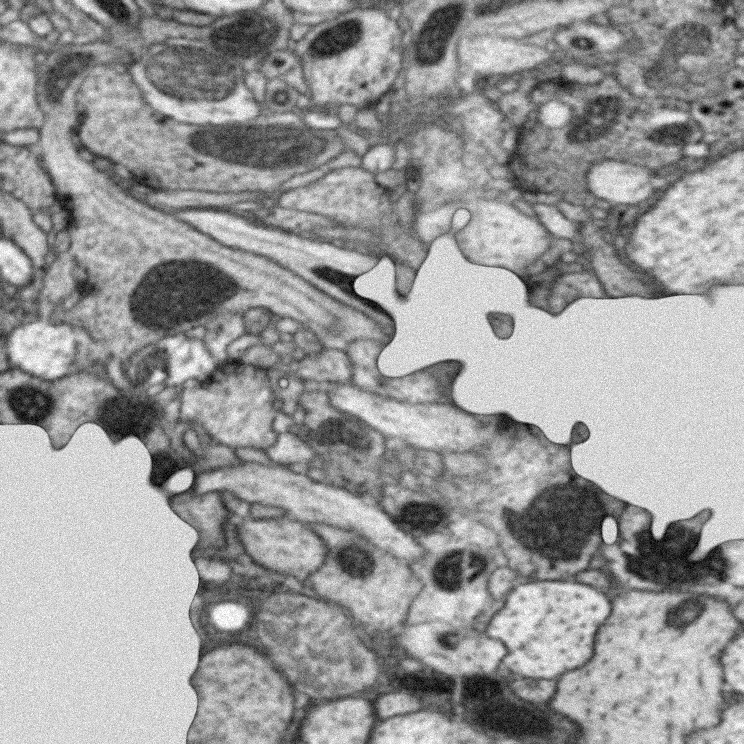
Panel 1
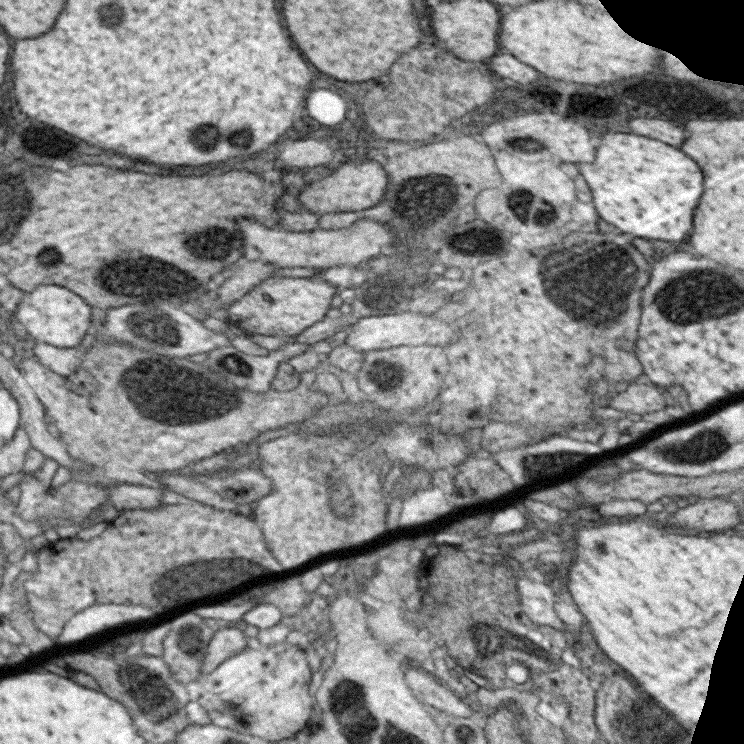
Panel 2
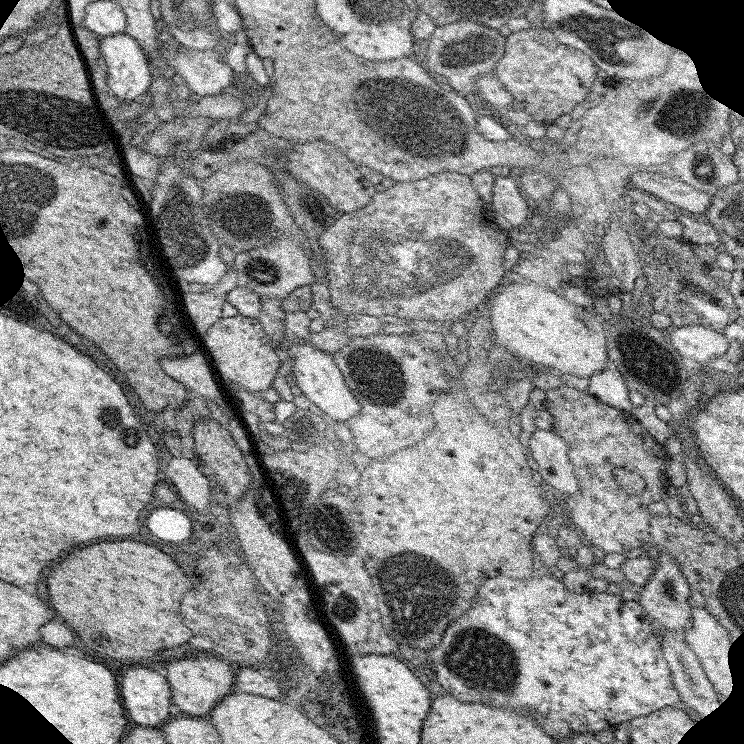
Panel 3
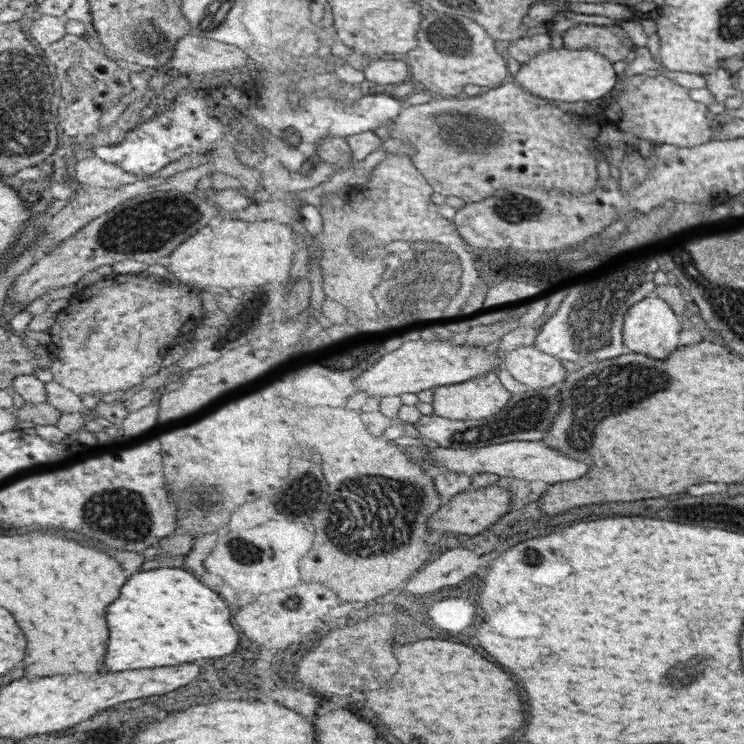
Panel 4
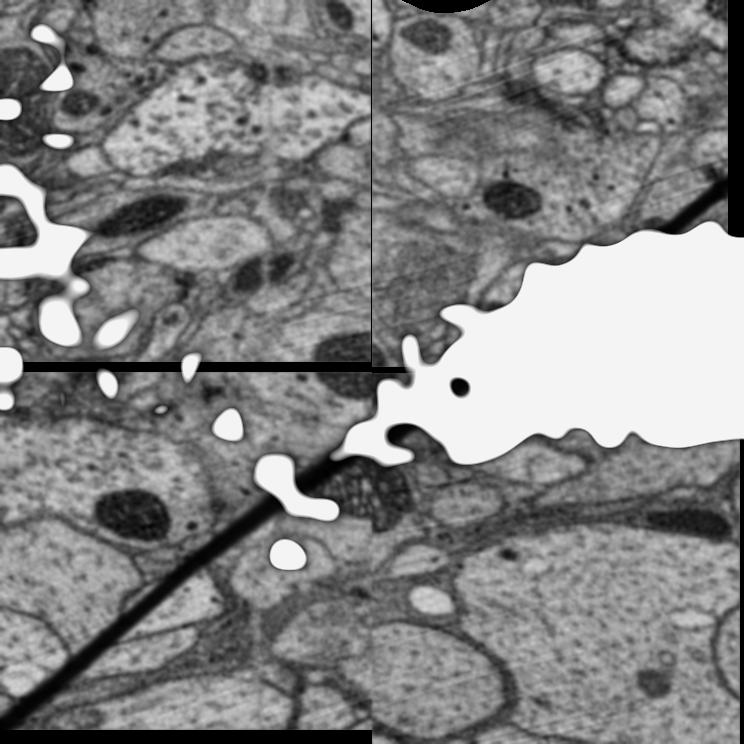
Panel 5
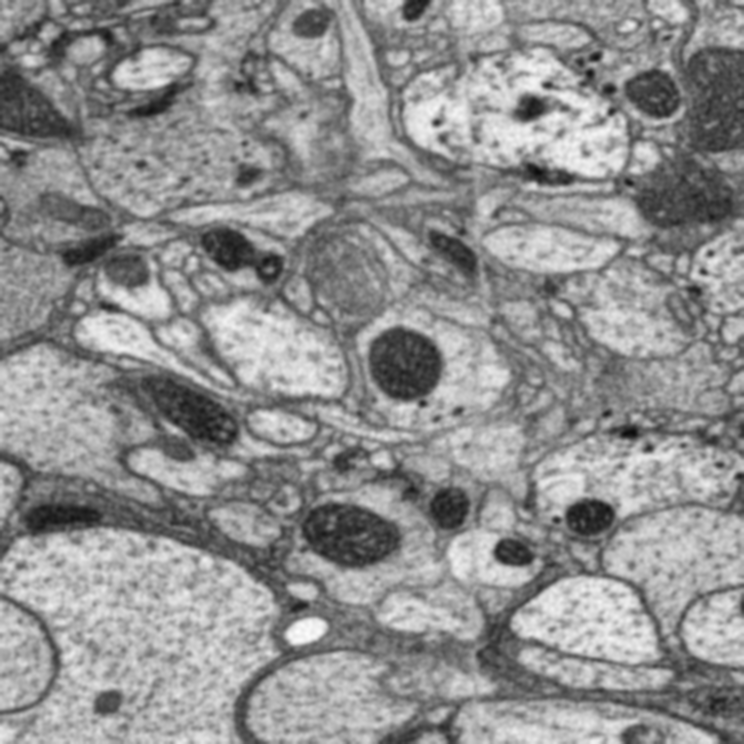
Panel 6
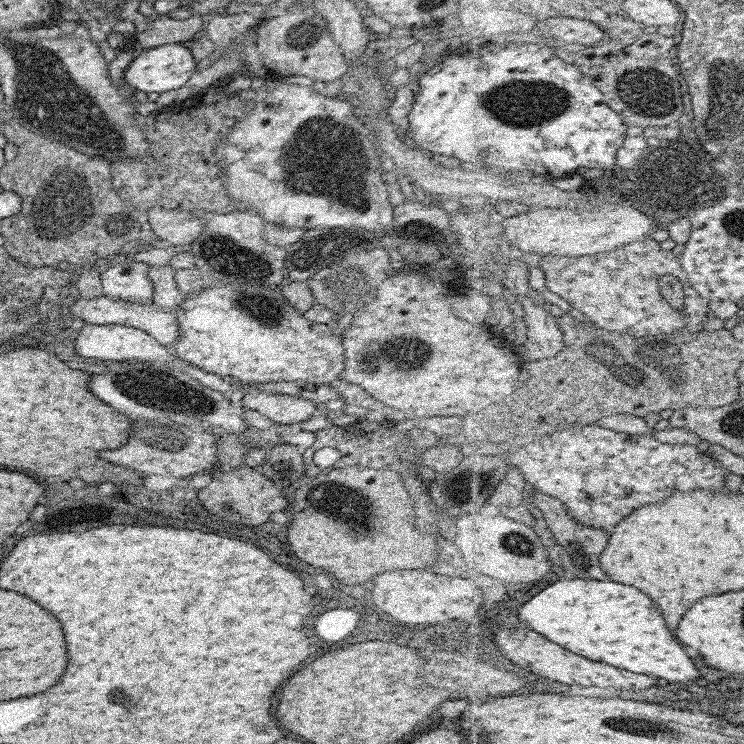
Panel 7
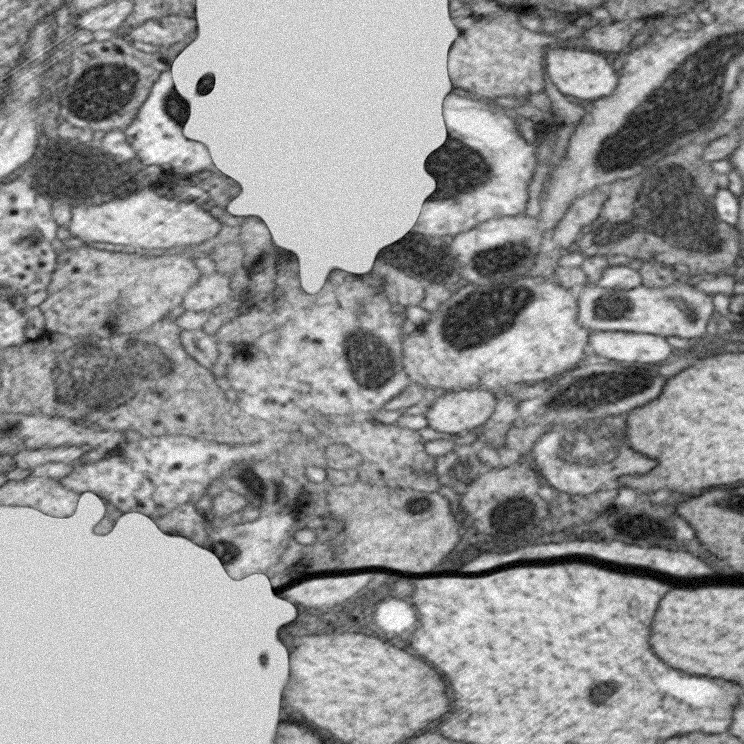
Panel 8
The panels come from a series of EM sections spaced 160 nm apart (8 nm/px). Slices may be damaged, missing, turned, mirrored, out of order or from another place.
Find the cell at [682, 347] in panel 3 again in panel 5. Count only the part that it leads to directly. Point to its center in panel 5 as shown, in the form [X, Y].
[88, 162]

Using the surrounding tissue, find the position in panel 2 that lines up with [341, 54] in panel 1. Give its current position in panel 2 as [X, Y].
[237, 691]

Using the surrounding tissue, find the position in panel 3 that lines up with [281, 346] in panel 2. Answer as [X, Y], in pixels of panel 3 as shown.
[263, 322]

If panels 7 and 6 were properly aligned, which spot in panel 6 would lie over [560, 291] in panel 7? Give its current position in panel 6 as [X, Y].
[565, 302]

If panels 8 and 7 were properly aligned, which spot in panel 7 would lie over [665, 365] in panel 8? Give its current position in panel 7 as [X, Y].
[78, 357]

